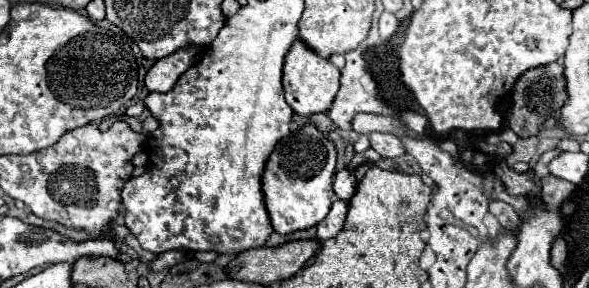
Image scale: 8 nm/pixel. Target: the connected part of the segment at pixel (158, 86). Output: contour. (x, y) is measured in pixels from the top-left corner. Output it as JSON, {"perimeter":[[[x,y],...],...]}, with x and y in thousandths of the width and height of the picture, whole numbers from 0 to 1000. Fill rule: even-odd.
{"perimeter":[[[304,174],[284,201],[273,201],[246,264],[246,299],[253,319],[284,319],[297,299],[304,264],[321,243],[341,201],[341,174]]]}

